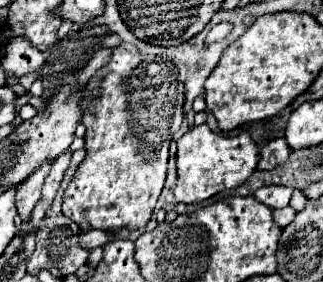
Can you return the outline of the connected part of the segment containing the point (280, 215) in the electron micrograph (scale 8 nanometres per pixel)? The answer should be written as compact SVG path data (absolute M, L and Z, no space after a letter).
M286 206L286 208L282 208L282 210L274 210L274 212L272 212L272 220L274 220L280 228L288 226L288 222L290 222L294 216L296 216L296 212L294 212L294 208L290 208L290 206Z

